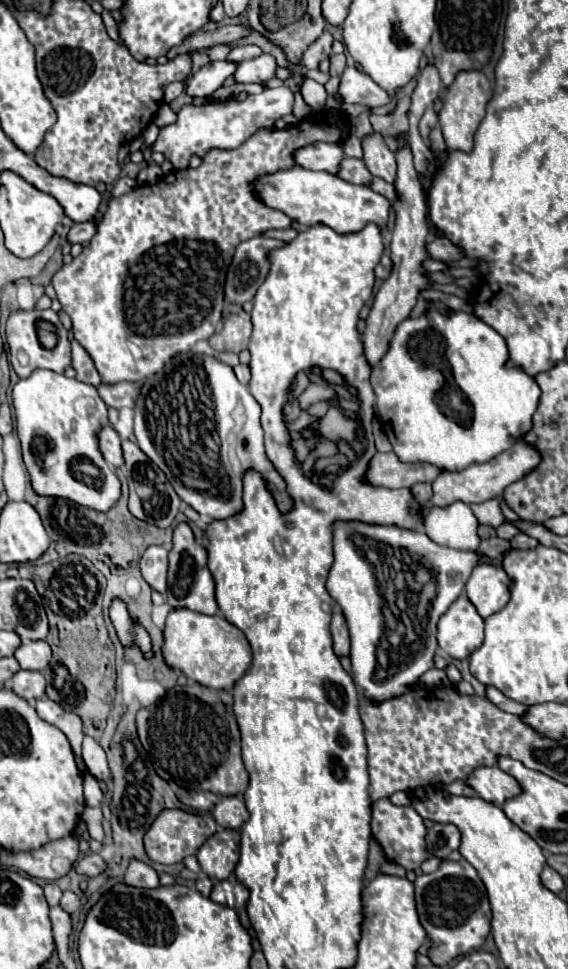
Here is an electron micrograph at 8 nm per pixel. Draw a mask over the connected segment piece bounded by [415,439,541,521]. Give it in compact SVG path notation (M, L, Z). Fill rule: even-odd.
M519 439L511 449L503 451L501 455L493 457L487 463L469 465L465 471L459 471L459 473L445 471L431 483L433 485L433 497L423 505L415 505L415 509L419 513L419 519L423 521L431 507L447 507L455 501L463 501L463 503L469 505L469 503L483 503L487 499L495 499L495 497L501 495L501 491L509 483L515 483L517 479L521 479L521 475L527 475L533 467L537 467L539 461L541 461L541 457L537 455L537 451L533 451L523 439Z

